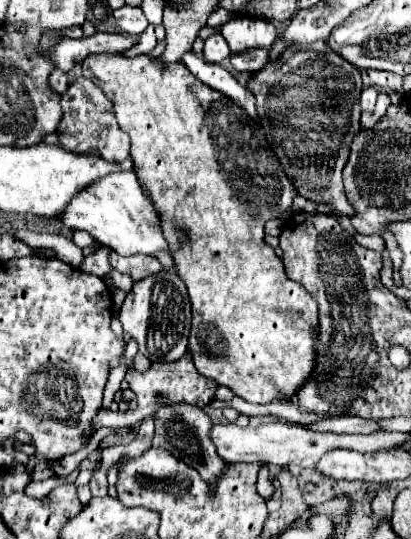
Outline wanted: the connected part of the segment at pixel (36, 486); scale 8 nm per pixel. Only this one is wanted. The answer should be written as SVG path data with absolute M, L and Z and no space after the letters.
M79 468L69 476L63 477L63 479L54 479L54 474L47 480L36 482L31 481L25 488L25 494L36 499L43 499L54 488L63 485L74 483L79 475Z

